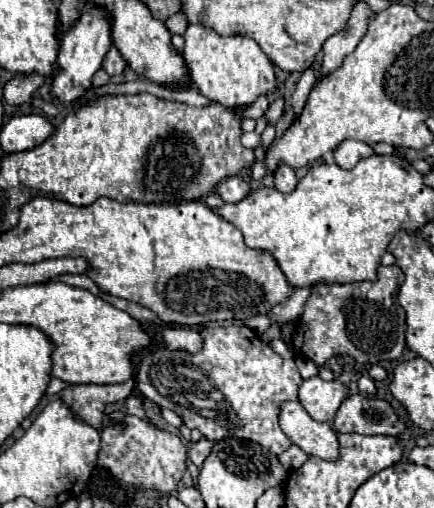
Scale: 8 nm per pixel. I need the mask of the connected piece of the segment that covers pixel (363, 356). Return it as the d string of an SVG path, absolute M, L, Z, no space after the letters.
M379 266L375 282L313 288L297 324L301 342L297 352L317 366L339 354L349 354L357 362L371 366L383 360L397 360L405 350L405 312L393 298L397 288L399 272L395 272L395 266Z

